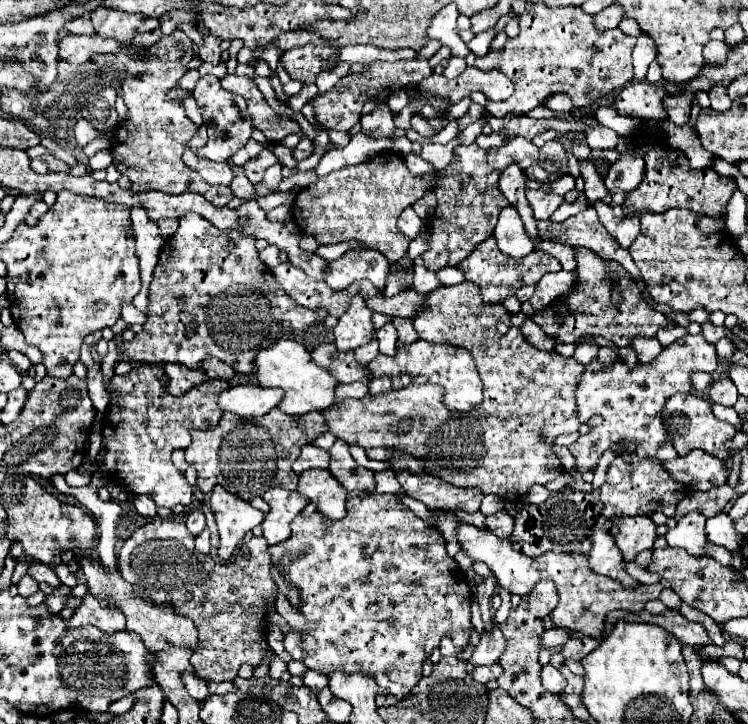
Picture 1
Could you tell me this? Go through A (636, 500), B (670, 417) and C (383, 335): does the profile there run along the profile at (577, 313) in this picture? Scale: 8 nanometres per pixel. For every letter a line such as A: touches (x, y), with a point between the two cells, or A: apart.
A: apart
B: apart
C: apart

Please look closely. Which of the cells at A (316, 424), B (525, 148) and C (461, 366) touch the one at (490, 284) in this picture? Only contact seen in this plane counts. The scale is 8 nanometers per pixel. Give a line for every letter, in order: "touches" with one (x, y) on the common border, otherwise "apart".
A: apart
B: apart
C: apart

